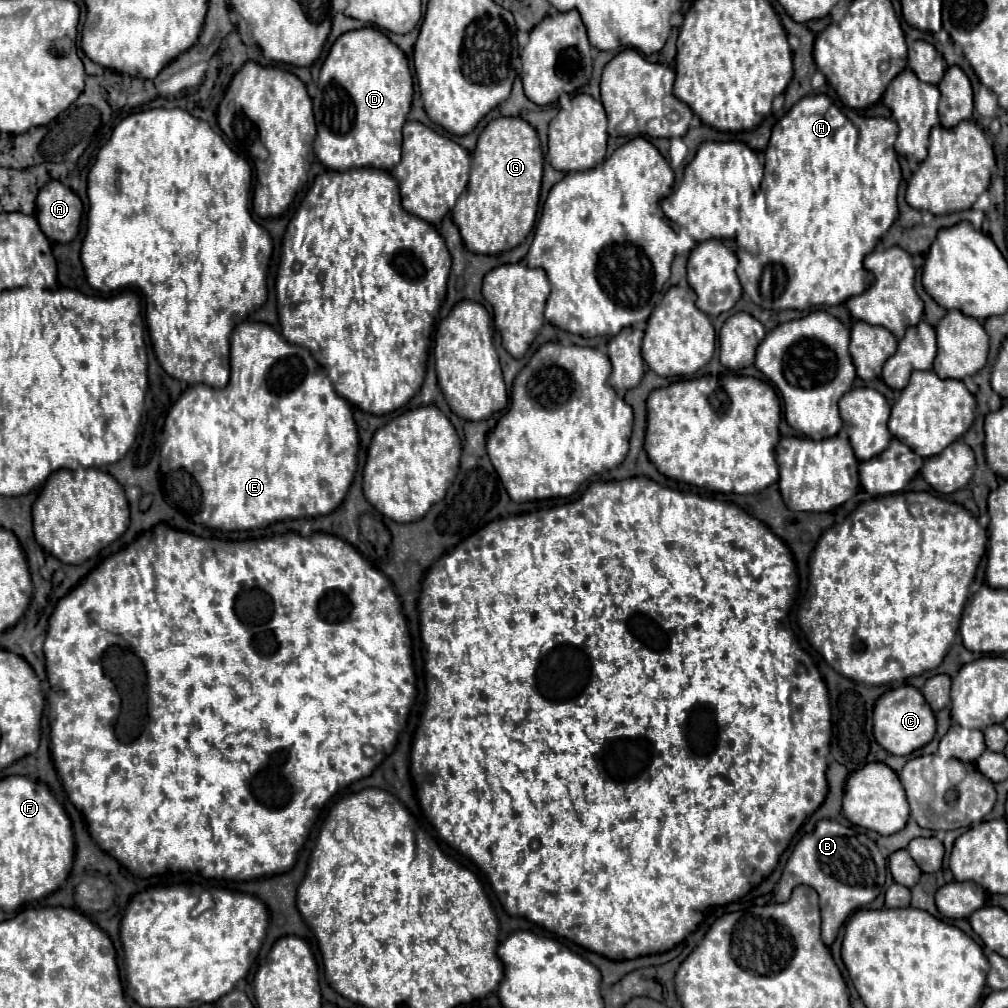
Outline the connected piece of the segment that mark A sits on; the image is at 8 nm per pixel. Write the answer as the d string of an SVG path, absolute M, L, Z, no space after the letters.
M49 181L37 197L37 221L41 231L55 243L69 243L77 237L83 215L83 201L61 181Z

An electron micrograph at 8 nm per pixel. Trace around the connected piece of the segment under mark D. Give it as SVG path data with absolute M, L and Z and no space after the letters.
M363 27L343 33L331 47L321 71L317 93L313 97L313 111L317 121L317 137L313 151L317 159L335 171L355 167L379 167L391 171L401 159L401 129L407 121L413 99L413 77L405 53L379 29Z

